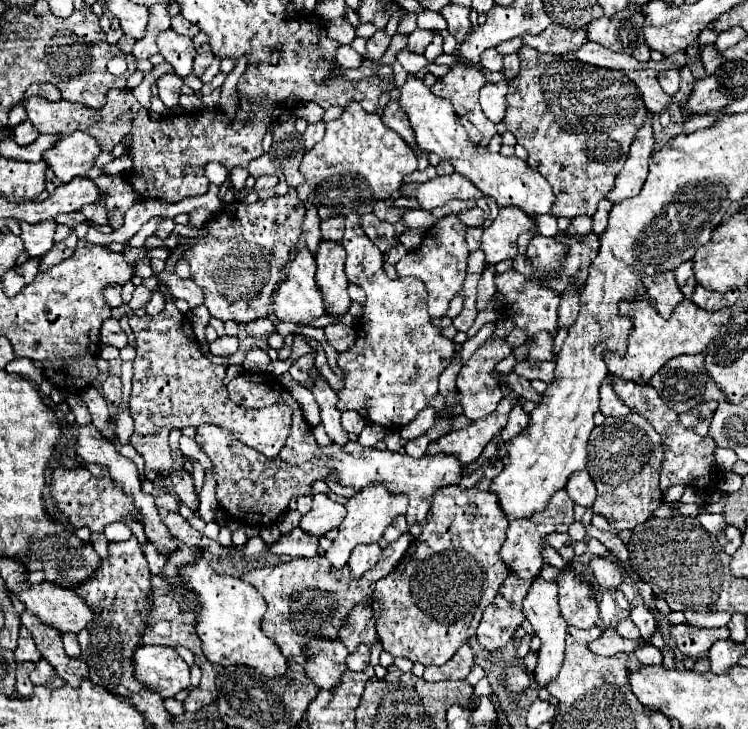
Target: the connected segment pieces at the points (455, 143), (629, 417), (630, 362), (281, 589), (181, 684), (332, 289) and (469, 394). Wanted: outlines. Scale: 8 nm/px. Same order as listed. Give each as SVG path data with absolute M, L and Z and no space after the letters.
M408 74L404 86L400 88L400 108L406 112L410 126L416 136L416 144L422 150L430 150L438 154L440 158L452 162L458 174L466 176L472 180L484 194L492 196L498 206L516 206L524 210L530 218L538 214L550 214L552 206L556 202L556 196L552 192L552 186L536 174L524 160L516 156L502 156L502 154L492 154L486 148L480 148L468 140L466 130L458 122L458 116L452 110L452 104L448 100L442 100L438 96L430 94L430 88L416 76Z
M626 414L620 418L608 416L604 424L592 430L586 450L586 470L596 484L592 512L608 518L618 532L642 524L650 512L662 504L662 492L658 488L658 472L664 456L662 442L646 418L640 414Z
M634 300L634 302L622 304L622 314L628 314L632 318L632 330L628 334L628 348L626 348L624 358L616 358L616 356L610 358L608 370L610 374L616 374L624 380L646 384L674 356L702 352L716 338L722 326L730 322L732 308L724 308L718 312L706 312L690 300L682 300L672 312L672 318L664 320L652 304L648 304L646 300Z
M404 532L396 542L384 548L382 560L376 562L376 566L372 566L372 570L364 572L360 578L352 578L348 564L336 570L326 558L314 556L312 560L294 558L278 566L254 568L244 574L242 580L250 582L264 596L268 610L262 618L262 628L270 638L274 638L282 654L286 658L292 658L296 654L304 654L304 648L308 648L308 642L312 638L336 638L338 628L344 624L344 618L348 618L348 610L352 610L356 602L368 602L376 580L388 576L396 568L406 548L410 546L410 540L412 536Z
M140 646L132 654L132 662L132 670L138 682L142 682L142 686L146 686L148 690L156 690L162 698L172 698L174 694L190 686L190 668L170 646Z
M320 242L320 250L316 250L316 282L324 294L324 302L330 314L344 314L350 306L348 298L348 278L344 274L344 248L340 242Z
M490 338L484 346L480 346L476 350L476 354L462 366L462 370L458 372L458 380L456 380L456 386L458 386L458 392L460 392L460 398L462 398L462 414L472 420L480 420L494 412L498 402L502 400L502 390L498 386L498 382L490 376L492 368L496 366L496 362L500 362L502 358L506 358L508 354L512 352L512 348L504 342L504 338Z

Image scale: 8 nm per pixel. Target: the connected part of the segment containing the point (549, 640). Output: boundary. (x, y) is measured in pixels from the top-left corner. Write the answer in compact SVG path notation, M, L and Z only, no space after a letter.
M536 580L532 584L532 588L530 588L530 592L524 598L526 620L532 624L536 636L542 640L542 646L538 650L538 666L534 670L534 678L536 678L538 688L546 688L548 682L552 682L552 678L556 678L556 674L560 672L560 666L564 662L564 636L566 636L568 624L560 616L560 610L558 610L558 592L556 590L558 588L556 588L554 582Z

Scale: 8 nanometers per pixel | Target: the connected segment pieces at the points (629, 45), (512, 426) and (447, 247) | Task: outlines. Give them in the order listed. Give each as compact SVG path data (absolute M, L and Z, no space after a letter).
M628 6L614 16L602 16L586 26L586 34L592 42L602 44L612 52L632 54L636 46L644 42L642 36L642 14L640 8Z
M514 406L512 412L510 412L510 420L508 420L508 424L504 426L504 430L502 430L502 440L508 442L510 438L518 436L518 434L526 428L528 418L530 418L530 416L522 412L522 406Z
M450 214L442 220L438 220L432 228L424 232L424 240L418 246L418 250L410 250L398 264L396 274L398 278L420 278L428 290L428 312L432 318L446 316L450 300L456 296L464 276L466 276L466 261L469 251L465 240L466 224L460 222L456 214Z

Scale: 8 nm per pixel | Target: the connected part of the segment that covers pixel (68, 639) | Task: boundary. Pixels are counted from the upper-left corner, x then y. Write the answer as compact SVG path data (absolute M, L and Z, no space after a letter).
M61 633L66 654L72 658L81 658L81 650L76 634Z

